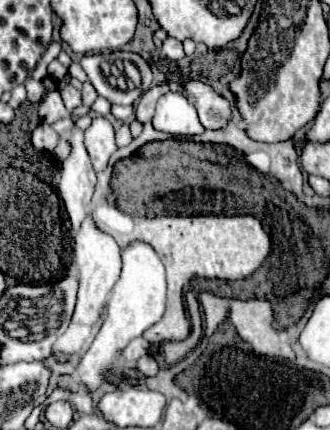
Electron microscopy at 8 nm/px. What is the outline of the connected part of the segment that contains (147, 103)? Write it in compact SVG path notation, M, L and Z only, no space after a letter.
M163 84L163 86L157 86L157 88L151 88L151 90L143 92L143 96L141 96L141 100L139 100L137 108L135 108L135 116L137 116L137 120L139 120L141 124L151 122L153 112L155 112L155 102L157 102L157 98L163 96L167 90L171 90L169 84Z

